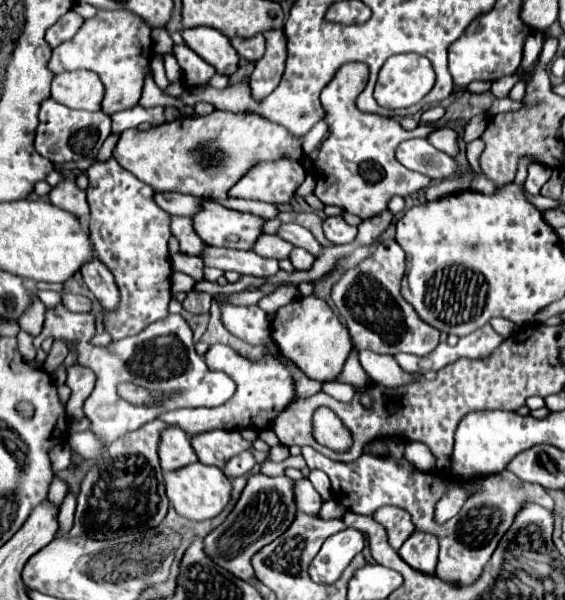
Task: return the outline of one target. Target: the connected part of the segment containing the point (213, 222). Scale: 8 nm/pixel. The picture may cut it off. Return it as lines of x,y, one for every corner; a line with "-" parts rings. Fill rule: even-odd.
202,201
200,211
192,215
194,231
206,245
250,249
262,233
264,219
222,207
216,201

